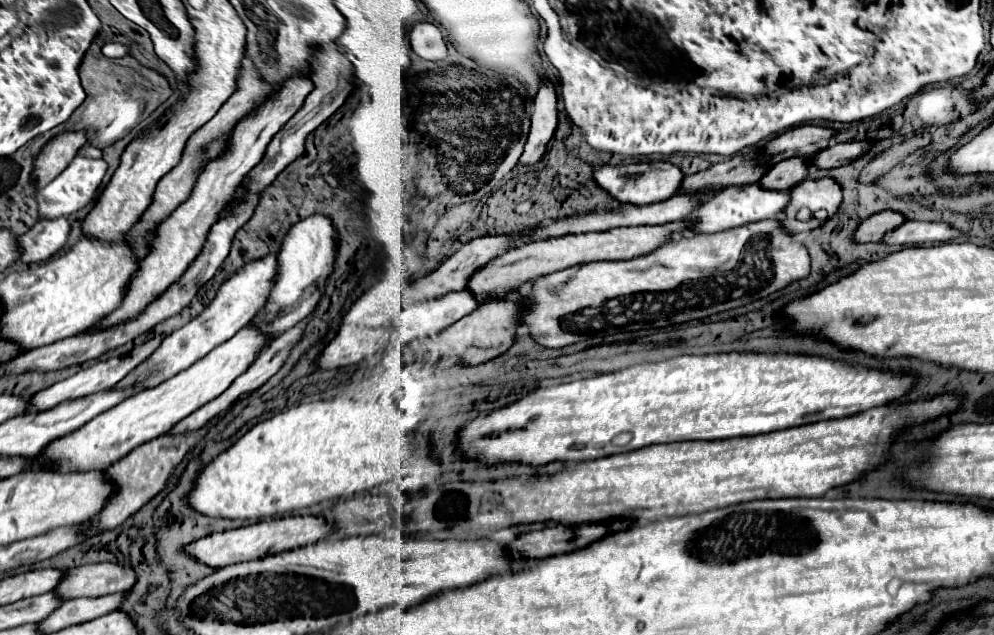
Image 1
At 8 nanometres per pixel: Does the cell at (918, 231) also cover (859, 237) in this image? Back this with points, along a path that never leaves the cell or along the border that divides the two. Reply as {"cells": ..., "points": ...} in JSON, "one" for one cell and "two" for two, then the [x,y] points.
{"cells":"two","points":[[880,243],[880,241],[883,239],[883,236],[888,231],[894,230],[898,225],[900,225],[900,223],[903,223],[906,220]]}

